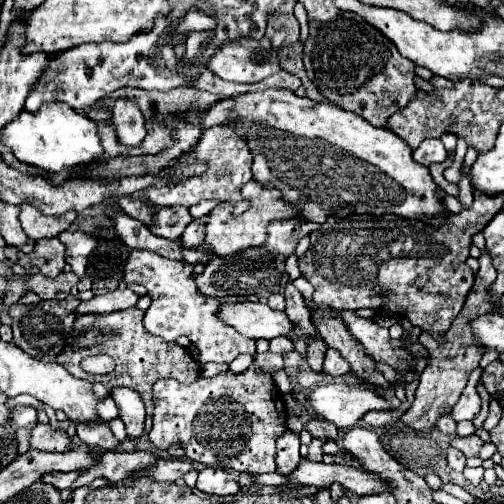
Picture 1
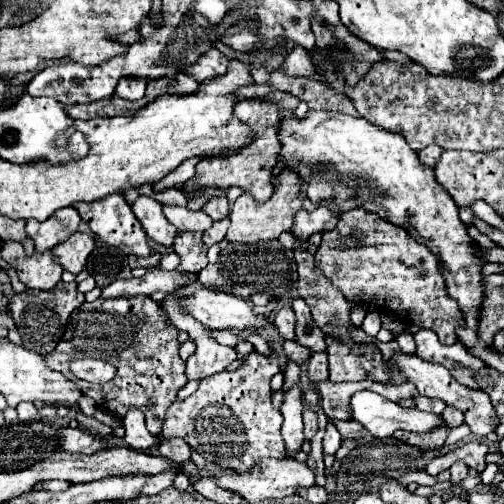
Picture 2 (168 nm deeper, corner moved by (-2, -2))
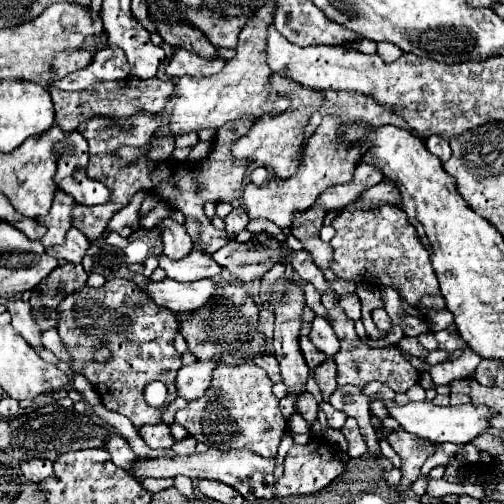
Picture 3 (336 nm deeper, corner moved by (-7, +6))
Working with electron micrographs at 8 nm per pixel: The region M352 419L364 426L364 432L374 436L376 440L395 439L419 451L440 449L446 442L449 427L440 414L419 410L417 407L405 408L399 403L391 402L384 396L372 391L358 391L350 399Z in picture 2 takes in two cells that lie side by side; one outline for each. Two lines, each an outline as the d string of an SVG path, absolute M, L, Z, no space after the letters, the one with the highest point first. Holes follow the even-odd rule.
M372 391L355 392L350 399L349 408L352 419L364 426L364 432L370 432L376 440L391 439L392 434L397 431L428 433L447 425L440 414L419 410L417 407L405 408L399 403L391 402L384 396L380 396L380 394Z
M439 427L428 433L416 433L408 431L397 431L392 434L391 439L409 444L409 447L416 447L419 451L434 451L440 449L446 442L449 427Z

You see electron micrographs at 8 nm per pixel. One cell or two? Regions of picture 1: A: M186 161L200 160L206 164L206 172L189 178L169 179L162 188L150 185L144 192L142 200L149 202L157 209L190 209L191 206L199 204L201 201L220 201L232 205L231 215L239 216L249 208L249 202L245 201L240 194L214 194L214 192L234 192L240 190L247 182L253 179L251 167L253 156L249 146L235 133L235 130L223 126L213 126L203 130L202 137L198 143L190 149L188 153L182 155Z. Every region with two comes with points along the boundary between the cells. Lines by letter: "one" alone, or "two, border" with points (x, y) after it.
A: one

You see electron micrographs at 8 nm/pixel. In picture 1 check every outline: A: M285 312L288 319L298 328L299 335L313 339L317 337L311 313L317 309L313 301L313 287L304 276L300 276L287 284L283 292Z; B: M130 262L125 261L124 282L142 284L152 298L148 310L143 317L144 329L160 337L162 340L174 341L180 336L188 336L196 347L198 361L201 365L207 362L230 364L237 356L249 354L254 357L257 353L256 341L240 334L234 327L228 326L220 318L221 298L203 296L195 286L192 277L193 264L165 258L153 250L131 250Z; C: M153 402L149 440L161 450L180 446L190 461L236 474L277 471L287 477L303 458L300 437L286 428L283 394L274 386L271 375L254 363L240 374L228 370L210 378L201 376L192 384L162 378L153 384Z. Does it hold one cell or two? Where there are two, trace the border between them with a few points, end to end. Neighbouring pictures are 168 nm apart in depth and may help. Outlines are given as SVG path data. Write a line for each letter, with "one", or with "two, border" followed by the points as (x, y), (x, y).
A: two, border (290, 283), (299, 292), (311, 312)
B: one
C: two, border (286, 428), (276, 441), (274, 461), (277, 470)

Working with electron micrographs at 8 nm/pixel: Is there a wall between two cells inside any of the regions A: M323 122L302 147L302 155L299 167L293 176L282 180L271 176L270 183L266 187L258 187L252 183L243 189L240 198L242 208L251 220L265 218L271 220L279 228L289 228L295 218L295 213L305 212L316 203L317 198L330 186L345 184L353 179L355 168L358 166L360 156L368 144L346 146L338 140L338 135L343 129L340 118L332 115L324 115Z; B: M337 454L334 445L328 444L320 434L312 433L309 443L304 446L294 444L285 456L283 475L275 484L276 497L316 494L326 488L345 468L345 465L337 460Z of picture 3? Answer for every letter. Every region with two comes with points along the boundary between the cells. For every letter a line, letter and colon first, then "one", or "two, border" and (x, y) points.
A: one
B: one

